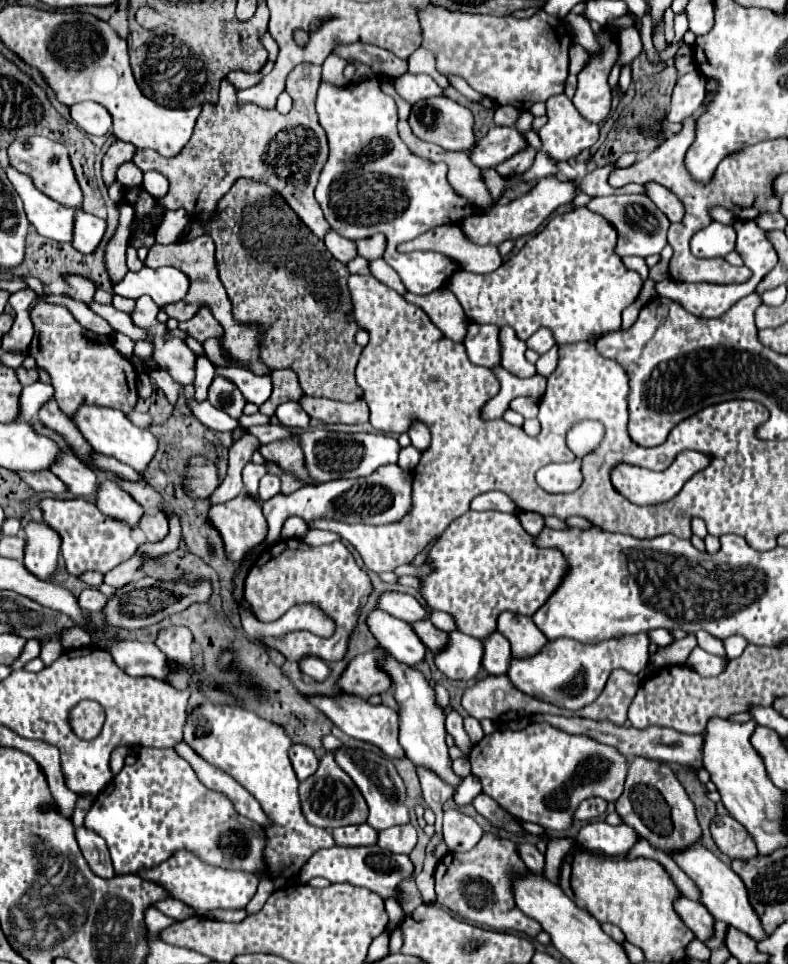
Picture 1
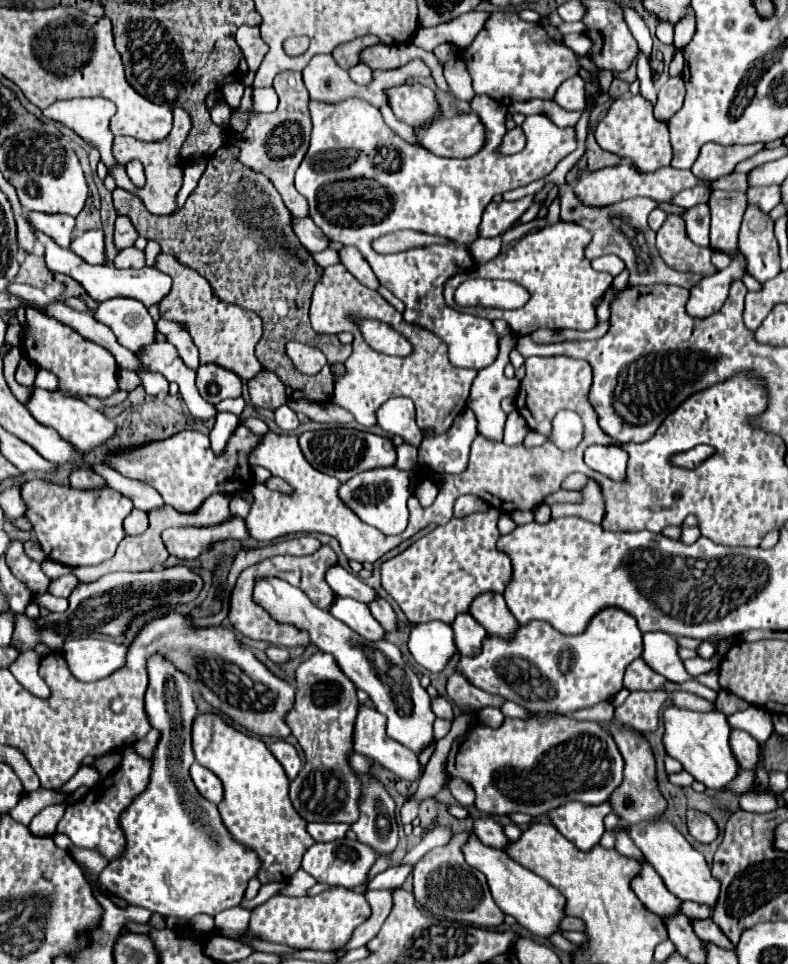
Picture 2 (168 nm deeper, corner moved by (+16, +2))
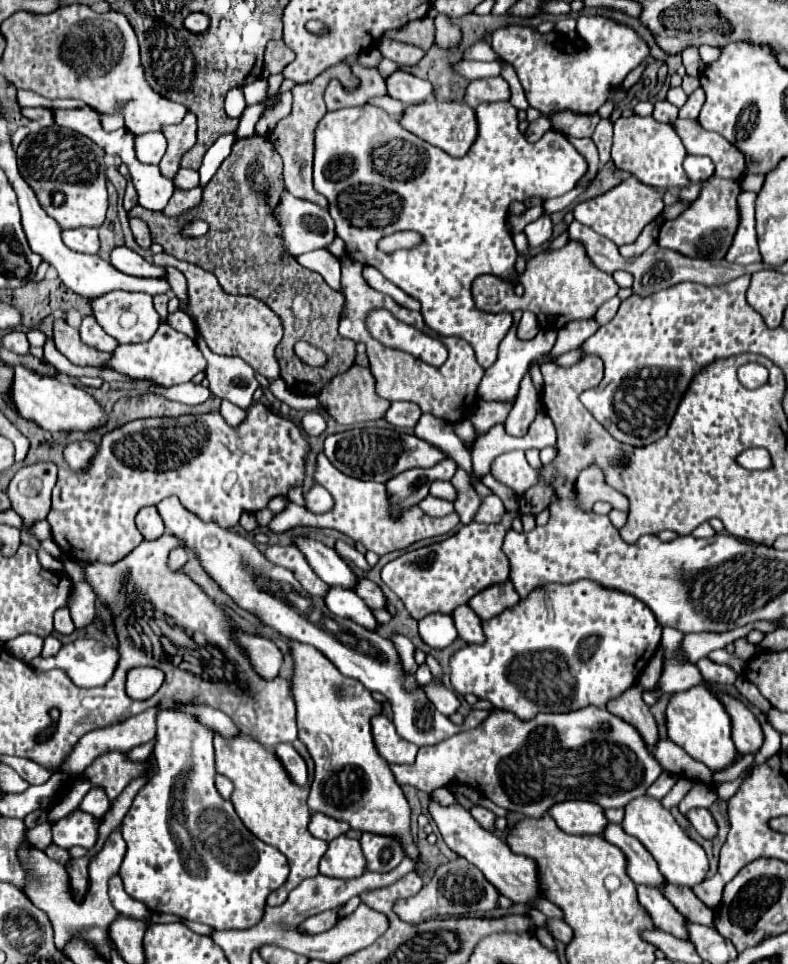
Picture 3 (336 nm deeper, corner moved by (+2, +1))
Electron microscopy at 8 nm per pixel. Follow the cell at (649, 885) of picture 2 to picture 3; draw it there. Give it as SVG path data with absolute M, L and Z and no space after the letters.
M608 824L604 838L626 854L628 876L638 886L650 886L662 892L662 884L666 884L666 878L662 876L662 872L658 872L658 864L654 864L654 858L650 856L650 852L646 852L646 848L634 836L628 836L618 824Z

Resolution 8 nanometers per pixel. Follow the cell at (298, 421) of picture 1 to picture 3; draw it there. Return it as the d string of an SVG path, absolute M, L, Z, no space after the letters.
M306 412L304 418L302 418L302 430L308 434L308 436L318 436L322 434L326 428L326 422L322 418L322 414L318 412Z

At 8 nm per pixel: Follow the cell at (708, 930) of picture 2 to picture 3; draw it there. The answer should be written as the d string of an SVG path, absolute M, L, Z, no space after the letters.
M666 884L662 894L686 916L686 920L714 928L714 912L704 906L704 902L700 902L688 888L676 888L672 884Z

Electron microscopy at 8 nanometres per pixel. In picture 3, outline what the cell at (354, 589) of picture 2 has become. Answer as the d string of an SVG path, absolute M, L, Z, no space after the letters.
M296 538L294 544L304 552L308 564L314 568L314 572L318 572L318 576L326 584L354 590L354 584L358 582L356 572L332 548L324 546L314 538Z

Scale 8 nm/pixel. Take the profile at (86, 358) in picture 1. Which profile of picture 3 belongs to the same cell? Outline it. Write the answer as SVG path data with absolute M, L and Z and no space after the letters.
M64 318L54 320L54 342L56 342L58 352L62 352L76 366L102 368L106 364L106 360L110 360L110 356L112 356L112 352L98 352L98 350L86 346L80 340L78 330L68 326Z

